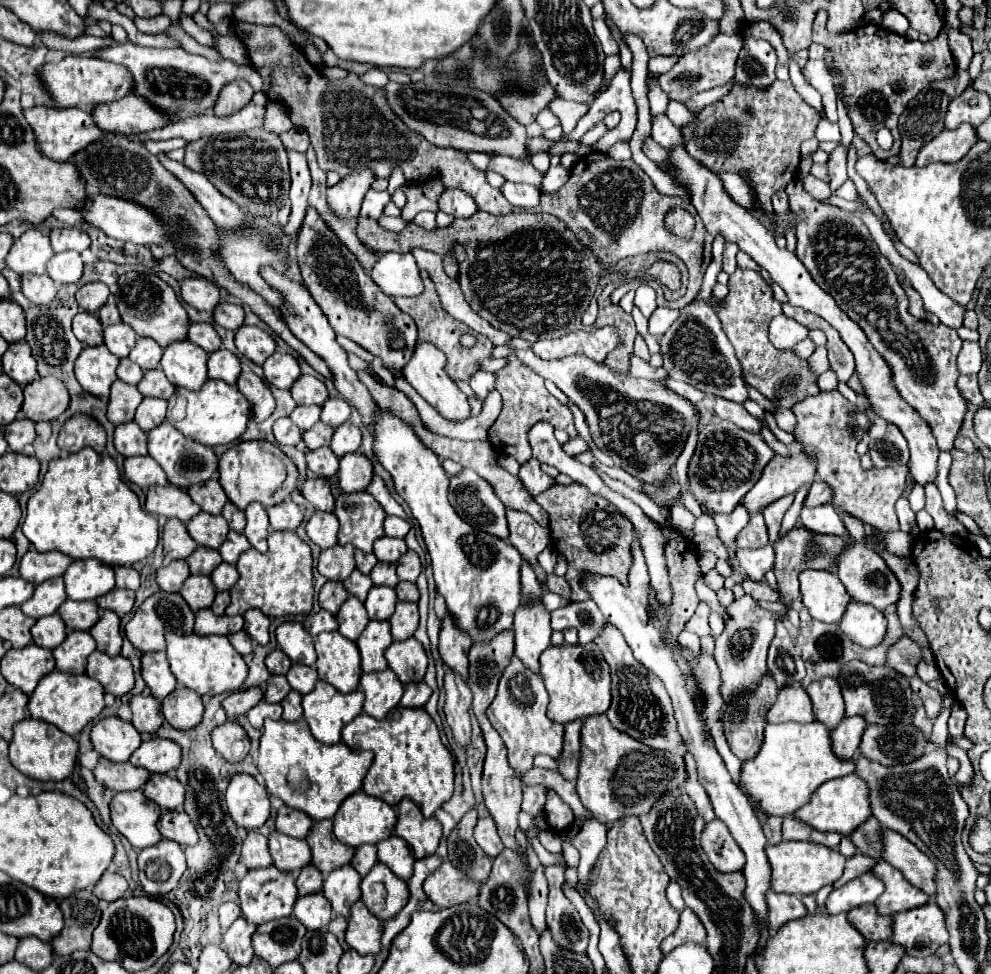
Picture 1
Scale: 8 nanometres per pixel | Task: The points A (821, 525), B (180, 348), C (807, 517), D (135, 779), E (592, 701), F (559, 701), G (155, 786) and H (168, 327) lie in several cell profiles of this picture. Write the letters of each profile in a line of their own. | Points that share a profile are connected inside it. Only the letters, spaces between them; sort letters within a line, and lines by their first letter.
A C
B
D
E F
G
H

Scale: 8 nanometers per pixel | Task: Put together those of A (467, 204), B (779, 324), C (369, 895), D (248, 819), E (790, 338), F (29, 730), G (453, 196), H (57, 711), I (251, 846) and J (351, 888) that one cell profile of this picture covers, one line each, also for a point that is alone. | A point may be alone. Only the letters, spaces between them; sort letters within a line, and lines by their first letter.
A G
B E
C
D
F
H
I
J

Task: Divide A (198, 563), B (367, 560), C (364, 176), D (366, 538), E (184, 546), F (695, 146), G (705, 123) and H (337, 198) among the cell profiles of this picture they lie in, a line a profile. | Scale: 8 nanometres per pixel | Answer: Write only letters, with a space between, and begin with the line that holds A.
A
B
C H
D
E
F G

